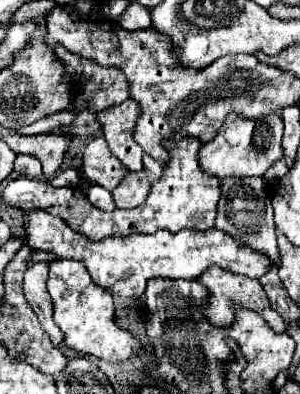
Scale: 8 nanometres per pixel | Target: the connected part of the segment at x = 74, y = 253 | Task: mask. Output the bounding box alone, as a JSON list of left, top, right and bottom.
[22,211,272,297]

